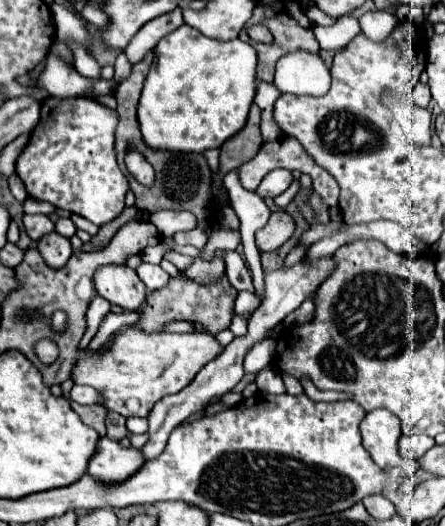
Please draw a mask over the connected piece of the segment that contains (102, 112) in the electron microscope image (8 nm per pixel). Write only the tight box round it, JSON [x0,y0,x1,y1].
[17,97,129,227]

